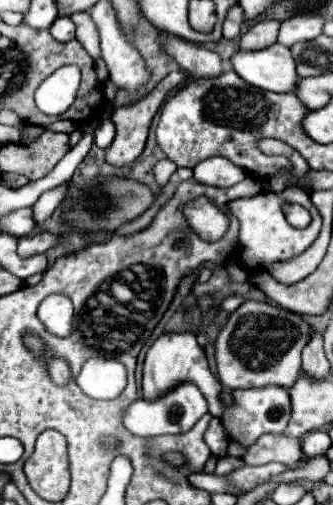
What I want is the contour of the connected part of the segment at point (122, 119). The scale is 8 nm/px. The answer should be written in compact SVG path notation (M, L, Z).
M170 72L146 98L142 98L140 102L126 106L126 108L118 108L112 114L112 124L116 126L116 138L110 144L110 148L106 150L106 162L112 166L124 166L124 164L132 164L144 150L146 146L146 138L148 138L148 128L152 124L154 114L158 112L158 108L162 106L162 102L166 100L166 96L174 90L188 84L188 76L184 72Z

